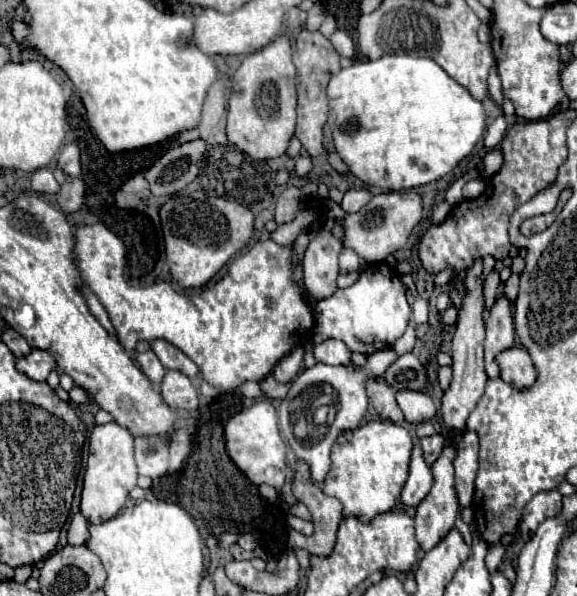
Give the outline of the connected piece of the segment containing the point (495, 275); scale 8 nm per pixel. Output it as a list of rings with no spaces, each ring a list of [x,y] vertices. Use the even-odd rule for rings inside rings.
[[[495,270],[489,273],[484,282],[483,292],[485,297],[485,305],[487,306],[487,309],[490,309],[495,302],[497,288],[500,282],[500,274]]]

